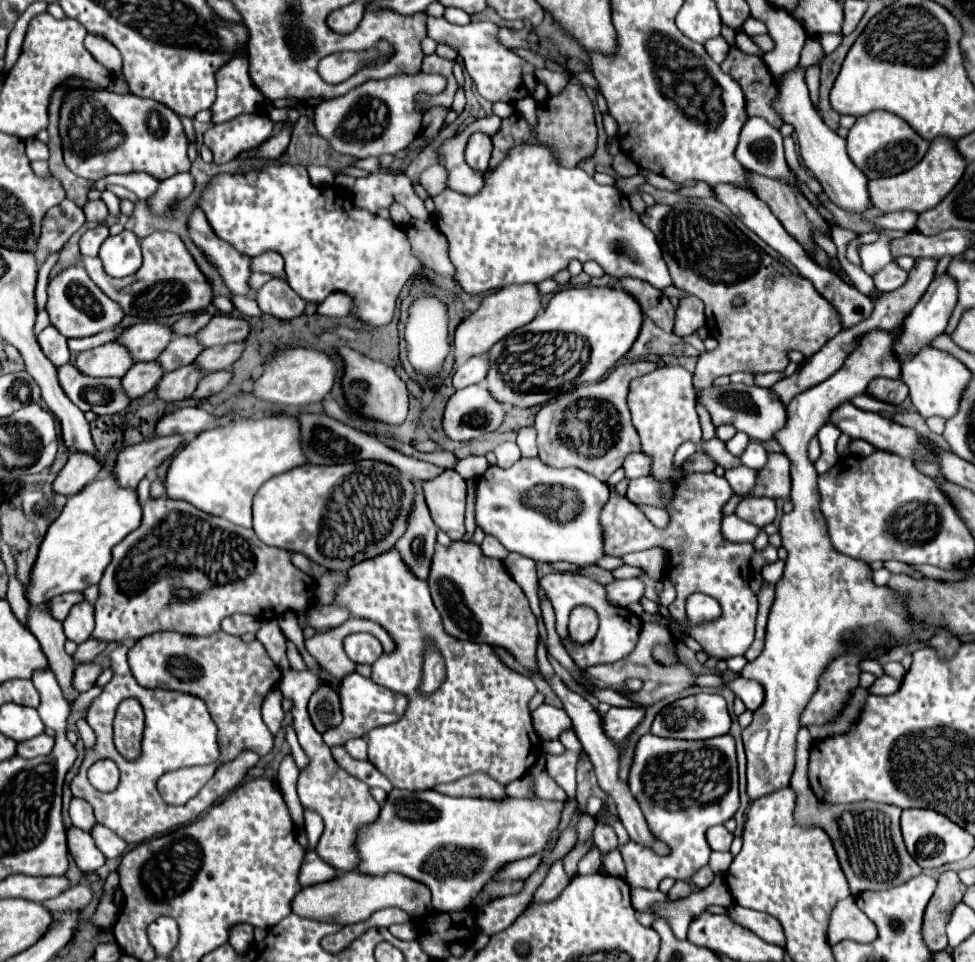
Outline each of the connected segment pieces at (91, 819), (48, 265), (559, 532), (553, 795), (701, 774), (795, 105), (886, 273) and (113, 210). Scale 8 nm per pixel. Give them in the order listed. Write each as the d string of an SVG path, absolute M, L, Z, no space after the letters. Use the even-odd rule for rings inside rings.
M71 798L71 806L69 806L69 816L71 816L71 822L89 832L93 826L95 826L95 816L93 816L93 808L91 804L87 804L87 800L79 800L79 798Z
M60 251L50 254L49 257L47 257L47 260L44 262L44 264L38 271L36 290L35 290L35 300L38 311L41 310L47 302L47 297L48 297L47 286L49 282L49 274L53 266L56 264L59 258L59 254Z
M521 458L515 466L511 466L507 470L499 468L499 466L491 466L483 476L479 476L479 480L477 480L477 500L475 500L475 518L477 518L477 526L481 526L485 530L485 534L497 536L499 542L509 552L519 552L519 554L523 554L523 556L527 556L527 558L531 558L535 562L547 562L547 564L553 564L553 562L571 562L571 564L579 564L579 566L593 566L593 564L597 564L605 556L605 552L603 552L603 524L599 524L599 514L601 514L607 498L609 498L607 484L597 480L595 476L579 470L579 468L547 468L547 464L543 464L539 458ZM527 494L529 496L537 496L537 510L523 502L523 498Z
M539 760L531 770L529 774L535 776L535 790L539 794L539 798L543 800L567 800L567 794L561 786L557 786L557 782L553 778L547 776L545 768L543 768L543 760Z
M645 734L635 746L627 782L635 800L641 804L651 834L659 842L669 846L667 856L661 856L653 848L647 848L635 840L629 840L625 846L621 846L621 854L627 866L627 884L633 888L641 886L655 890L659 882L667 876L689 882L691 876L709 862L711 848L705 836L707 828L723 824L739 808L735 738L731 734L725 734L709 740L675 740ZM644 790L657 804L651 800L639 800L639 795Z
M795 66L789 72L781 76L773 76L777 96L773 102L775 112L783 118L785 124L791 124L795 128L799 146L801 146L801 158L803 164L815 174L819 184L823 186L825 194L841 208L849 212L863 212L871 202L869 202L869 192L867 192L867 178L863 172L851 162L847 154L847 140L837 136L817 114L817 110L811 104L809 90L805 84L805 68Z
M893 262L893 264L885 266L881 272L877 272L877 274L873 276L873 280L875 280L875 286L877 286L879 292L891 292L891 290L897 290L899 286L905 284L907 272L901 270L901 268Z
M103 190L101 200L107 204L111 216L119 216L119 202L121 202L121 198L117 198L117 196L115 196L113 192L109 192L109 190Z

